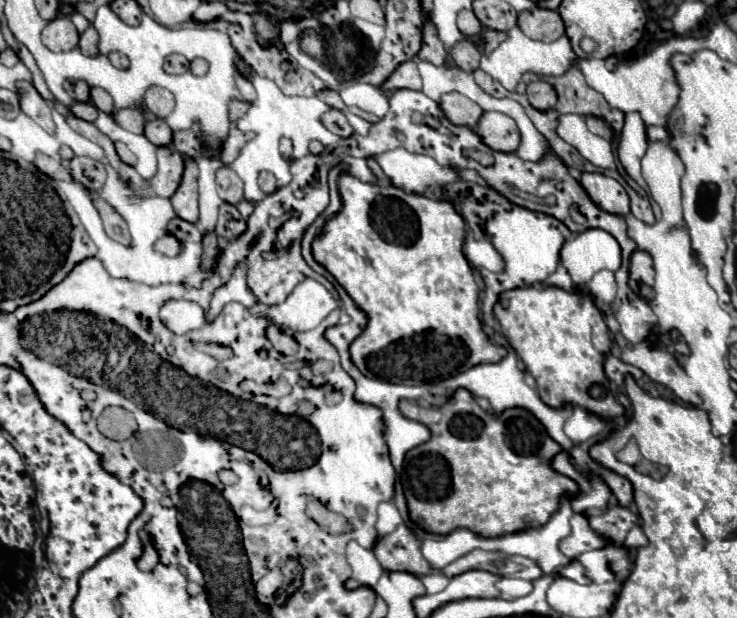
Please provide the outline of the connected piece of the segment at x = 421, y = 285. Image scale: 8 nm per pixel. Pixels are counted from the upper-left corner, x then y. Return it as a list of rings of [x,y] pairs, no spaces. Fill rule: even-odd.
[[[342,173],[338,181],[342,209],[328,219],[322,233],[312,243],[314,259],[324,265],[360,309],[368,313],[368,327],[350,345],[354,365],[366,375],[392,383],[424,383],[442,381],[450,375],[468,371],[478,363],[496,363],[508,351],[490,343],[480,323],[478,285],[474,271],[464,257],[464,217],[448,203],[448,199],[430,199],[424,195],[408,195],[388,185],[362,183],[350,173]],[[406,205],[418,219],[406,219]]]

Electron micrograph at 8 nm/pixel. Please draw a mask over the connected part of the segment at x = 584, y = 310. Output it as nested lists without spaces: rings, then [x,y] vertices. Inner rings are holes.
[[[522,287],[504,291],[494,307],[494,315],[502,325],[504,337],[510,341],[516,355],[524,361],[528,373],[536,379],[536,389],[542,401],[550,407],[562,407],[564,403],[580,405],[582,409],[596,413],[602,419],[620,417],[624,407],[618,403],[610,389],[610,381],[604,375],[604,359],[610,353],[612,339],[600,309],[590,293],[582,291],[564,291],[560,287]]]

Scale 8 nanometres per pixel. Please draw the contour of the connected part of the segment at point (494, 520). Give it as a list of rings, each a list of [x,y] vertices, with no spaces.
[[[458,389],[454,397],[450,397],[442,407],[426,409],[418,403],[402,399],[400,411],[408,419],[424,423],[432,433],[430,441],[406,453],[404,473],[400,477],[410,509],[410,519],[428,533],[448,535],[454,529],[464,527],[482,537],[498,537],[532,527],[542,527],[558,511],[562,497],[572,499],[580,495],[580,487],[576,481],[552,469],[552,459],[562,451],[562,447],[526,409],[512,407],[502,411],[500,415],[494,415],[484,411],[476,403],[472,393],[468,393],[466,389]]]

